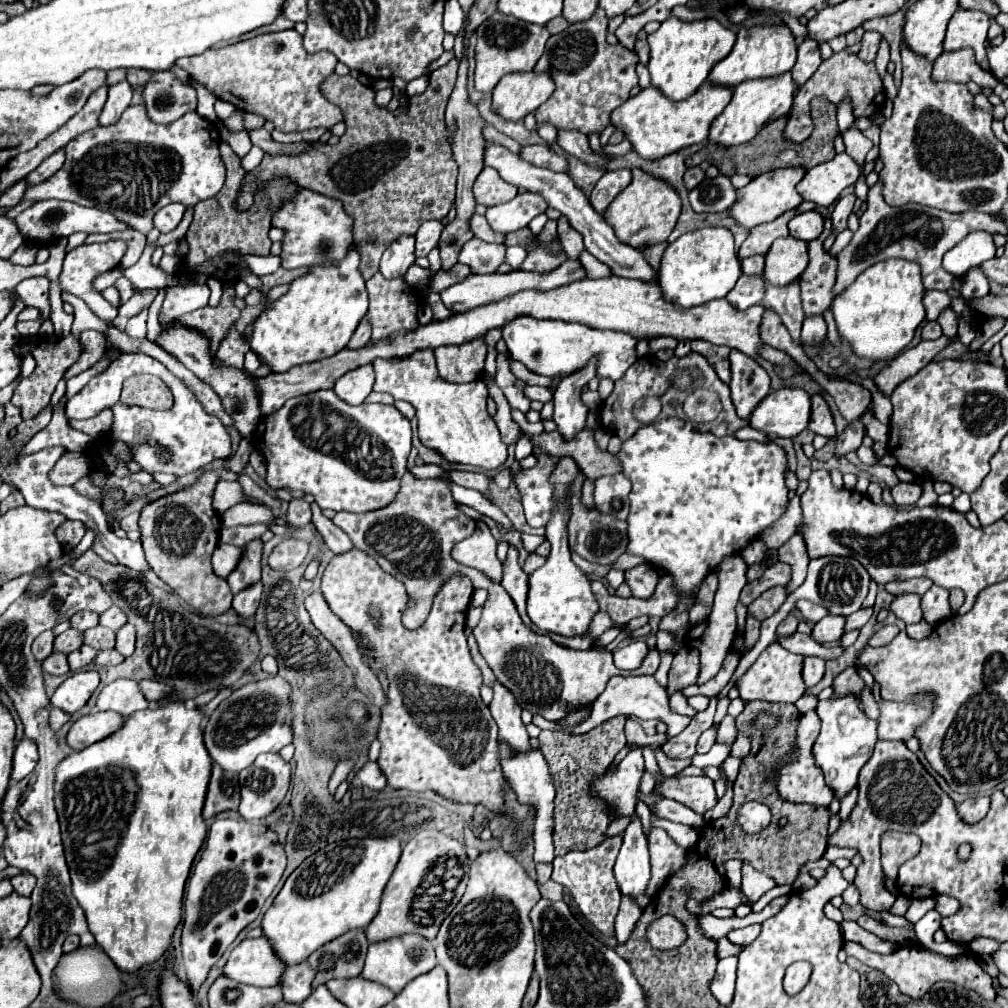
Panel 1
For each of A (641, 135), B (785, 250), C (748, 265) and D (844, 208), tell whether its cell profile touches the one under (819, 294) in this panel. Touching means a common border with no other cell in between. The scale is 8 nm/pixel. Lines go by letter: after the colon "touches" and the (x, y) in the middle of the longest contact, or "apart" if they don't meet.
A: apart
B: touches (808, 261)
C: apart
D: touches (831, 223)

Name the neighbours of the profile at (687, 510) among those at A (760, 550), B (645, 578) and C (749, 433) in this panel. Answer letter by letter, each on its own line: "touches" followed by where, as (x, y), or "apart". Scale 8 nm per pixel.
A: touches (749, 545)
B: touches (652, 566)
C: touches (749, 440)

